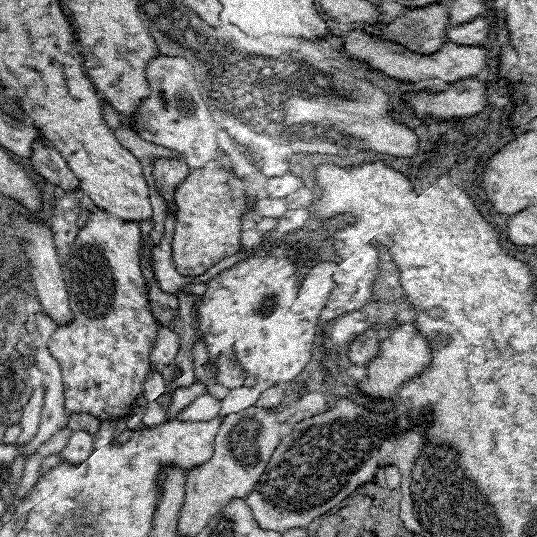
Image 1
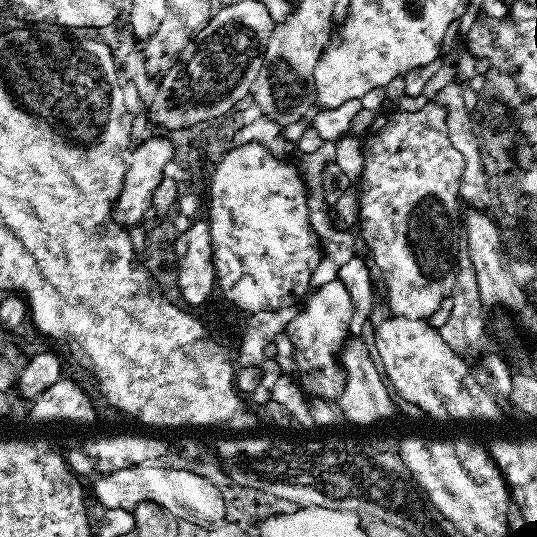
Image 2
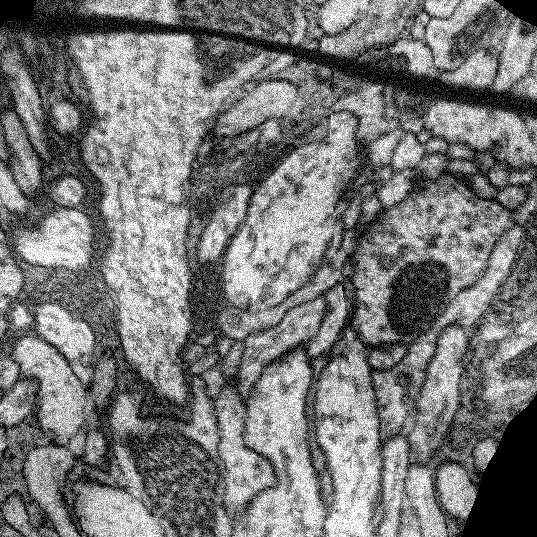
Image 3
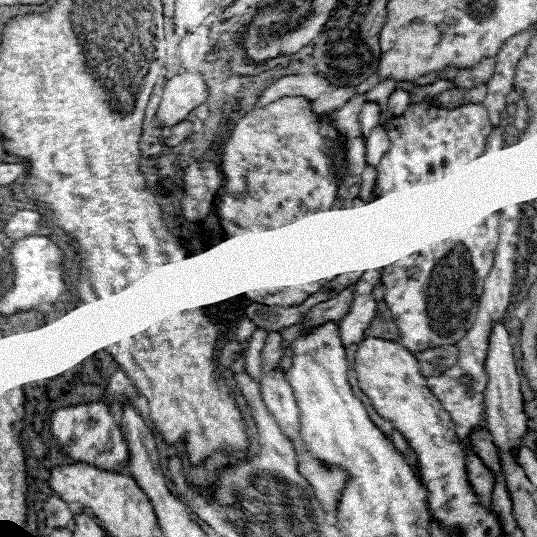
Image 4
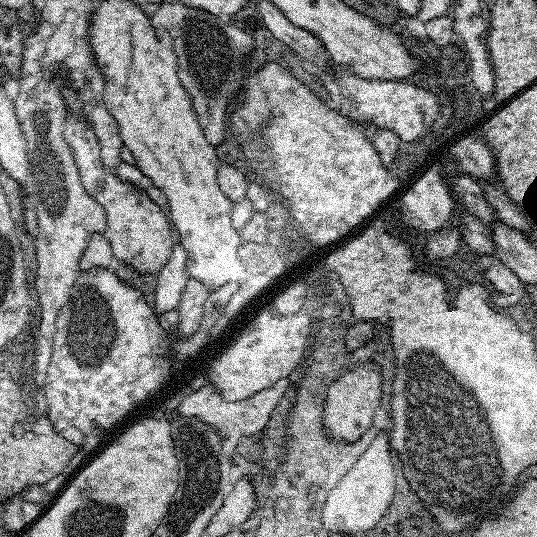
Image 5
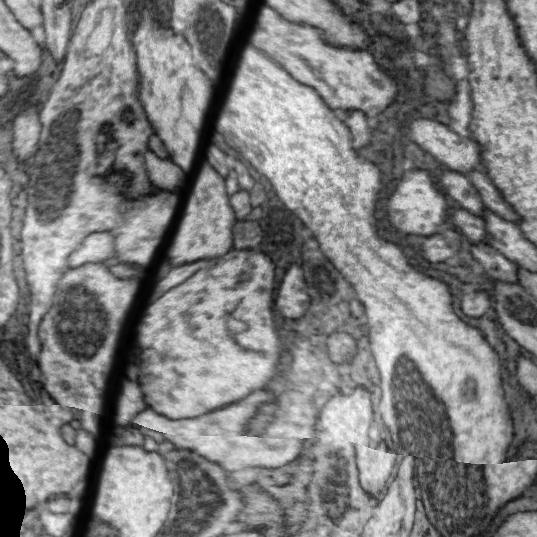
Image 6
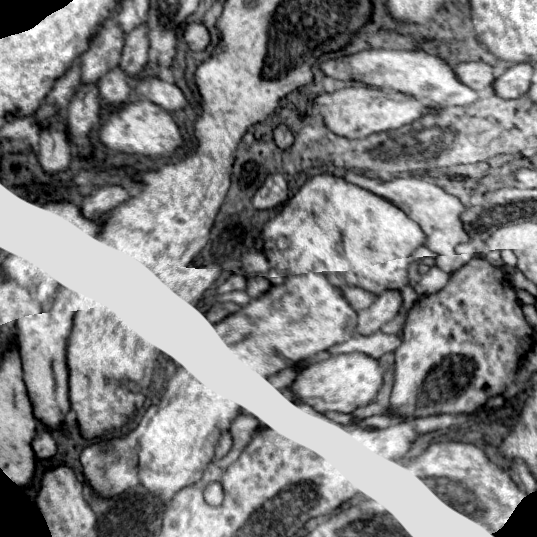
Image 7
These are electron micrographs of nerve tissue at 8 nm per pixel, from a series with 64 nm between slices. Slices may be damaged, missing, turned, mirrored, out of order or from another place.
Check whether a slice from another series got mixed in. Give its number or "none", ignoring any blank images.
none

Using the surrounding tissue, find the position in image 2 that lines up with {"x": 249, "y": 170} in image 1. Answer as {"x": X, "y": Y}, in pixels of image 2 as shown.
{"x": 292, "y": 414}

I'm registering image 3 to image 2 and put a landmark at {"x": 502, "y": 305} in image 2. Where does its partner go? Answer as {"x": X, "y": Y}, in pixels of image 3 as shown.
{"x": 437, "y": 393}

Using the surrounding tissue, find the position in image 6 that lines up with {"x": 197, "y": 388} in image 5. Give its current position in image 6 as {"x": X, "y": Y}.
{"x": 146, "y": 407}

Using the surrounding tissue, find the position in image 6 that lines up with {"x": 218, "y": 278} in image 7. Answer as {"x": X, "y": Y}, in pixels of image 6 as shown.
{"x": 251, "y": 172}

